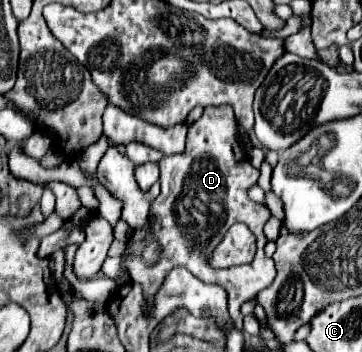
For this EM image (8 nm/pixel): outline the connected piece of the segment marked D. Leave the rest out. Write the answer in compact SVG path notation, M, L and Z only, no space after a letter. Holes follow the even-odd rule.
M229 104L205 108L203 116L189 126L185 152L177 156L165 156L159 162L159 168L161 194L151 204L151 228L153 236L157 236L163 246L163 254L153 266L145 266L141 260L129 260L127 264L131 280L143 286L145 314L149 314L147 310L153 306L153 296L157 294L157 288L161 288L169 270L183 266L205 284L217 284L225 288L229 296L231 322L235 328L243 330L239 308L243 302L255 298L261 288L267 288L273 282L275 264L273 258L267 258L263 254L263 248L267 244L263 226L271 218L271 212L265 204L247 198L247 188L257 182L259 170L249 164L249 158L239 144L239 128L233 116L233 108ZM237 222L247 224L257 238L255 260L247 266L211 268L209 256L213 248L217 248L221 236L225 236L225 232Z

